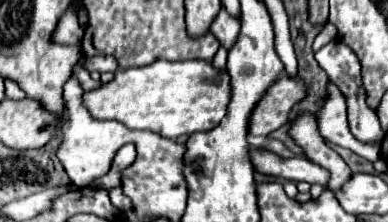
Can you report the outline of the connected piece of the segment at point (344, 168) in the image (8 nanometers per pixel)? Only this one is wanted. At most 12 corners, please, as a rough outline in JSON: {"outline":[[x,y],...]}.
{"outline":[[294,111],[292,139],[310,161],[330,171],[336,191],[352,175],[350,167],[318,133],[310,113]]}

